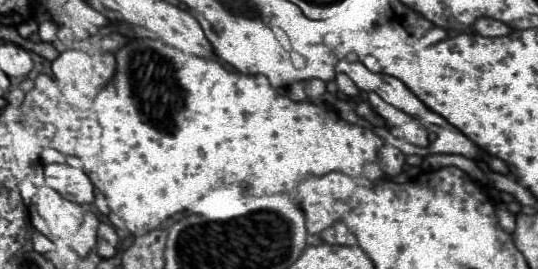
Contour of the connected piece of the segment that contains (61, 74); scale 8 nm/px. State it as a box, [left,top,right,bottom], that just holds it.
[52,51,116,109]

